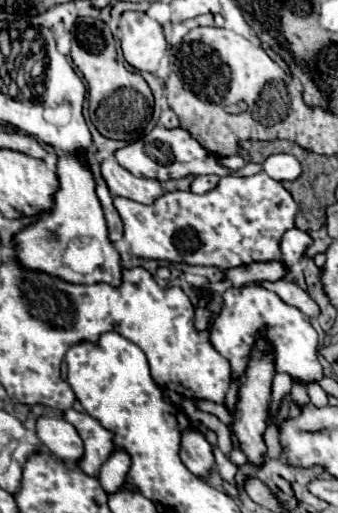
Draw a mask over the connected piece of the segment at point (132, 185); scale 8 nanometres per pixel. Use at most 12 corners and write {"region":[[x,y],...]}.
{"region":[[115,158],[101,162],[113,196],[153,204],[159,180],[133,176]]}

